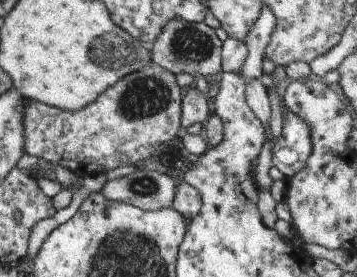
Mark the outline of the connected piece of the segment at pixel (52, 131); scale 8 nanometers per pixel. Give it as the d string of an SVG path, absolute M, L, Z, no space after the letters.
M150 64L123 76L92 104L76 112L27 100L22 110L22 148L24 154L68 168L78 177L102 174L116 167L145 161L160 144L176 137L182 128L180 104L180 87L174 81L174 75Z

